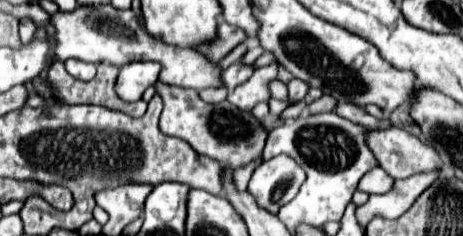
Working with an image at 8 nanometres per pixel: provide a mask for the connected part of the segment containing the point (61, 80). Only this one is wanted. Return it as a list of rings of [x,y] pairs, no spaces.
[[[57,61],[55,67],[51,67],[49,71],[49,83],[55,89],[55,95],[65,105],[93,103],[93,105],[103,105],[107,109],[127,113],[129,117],[143,117],[147,111],[147,103],[143,103],[143,99],[135,103],[127,103],[115,93],[115,81],[117,81],[119,69],[121,69],[119,65],[99,63],[95,79],[85,83],[85,81],[77,81],[75,77],[71,77],[63,61]]]

